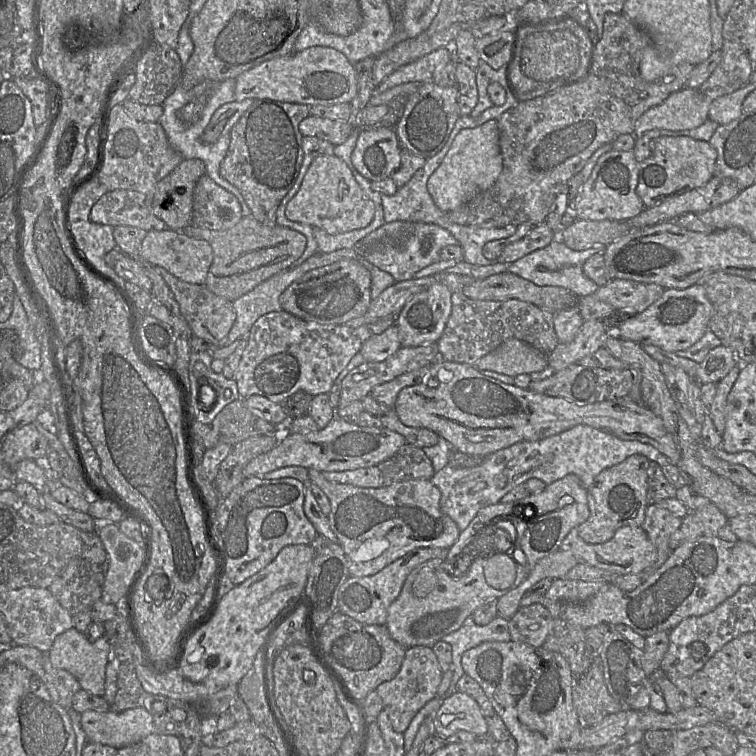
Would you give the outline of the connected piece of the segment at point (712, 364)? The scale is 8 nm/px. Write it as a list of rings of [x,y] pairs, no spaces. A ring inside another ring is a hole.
[[[722,343],[713,348],[702,362],[696,372],[695,379],[700,383],[718,383],[737,364],[737,357],[733,350]]]

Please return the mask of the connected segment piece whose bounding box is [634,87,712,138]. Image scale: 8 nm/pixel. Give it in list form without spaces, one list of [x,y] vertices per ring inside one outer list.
[[[684,87],[646,111],[636,124],[634,136],[640,138],[653,129],[679,131],[697,128],[708,120],[711,102],[699,89]]]

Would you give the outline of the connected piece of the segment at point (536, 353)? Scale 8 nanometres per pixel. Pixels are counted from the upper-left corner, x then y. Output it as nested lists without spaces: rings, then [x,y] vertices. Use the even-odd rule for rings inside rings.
[[[512,338],[481,357],[474,366],[480,370],[491,370],[515,377],[531,374],[549,366],[548,355],[532,345]]]

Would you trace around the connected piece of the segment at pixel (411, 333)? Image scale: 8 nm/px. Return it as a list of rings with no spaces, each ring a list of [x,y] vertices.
[[[441,282],[415,294],[396,316],[402,347],[437,342],[447,324],[453,305],[453,293]]]

